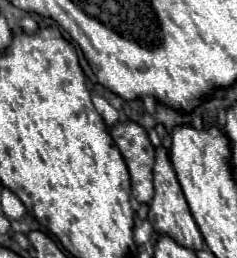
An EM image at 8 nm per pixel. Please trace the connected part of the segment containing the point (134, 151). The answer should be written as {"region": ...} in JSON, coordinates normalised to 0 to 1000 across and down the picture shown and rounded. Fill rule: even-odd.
{"region":[[[565,473],[481,481],[464,527],[498,566],[549,690],[557,690],[557,760],[591,791],[624,791],[650,760],[641,713],[641,643],[650,643],[650,566],[624,543],[624,519],[599,488]]]}

